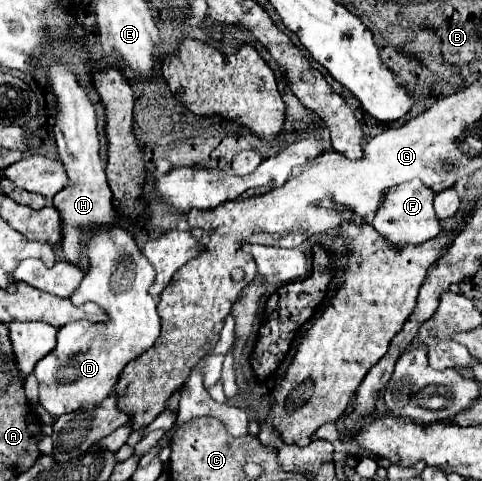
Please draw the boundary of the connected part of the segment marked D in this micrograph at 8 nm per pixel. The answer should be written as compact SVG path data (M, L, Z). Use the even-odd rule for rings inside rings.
M107 227L93 231L87 239L87 259L89 271L73 293L71 303L93 301L107 311L109 321L87 323L87 333L83 333L83 329L77 329L75 333L63 333L63 329L59 329L55 351L35 365L33 373L39 383L39 403L55 419L85 409L87 405L95 407L107 399L113 393L123 367L131 359L143 355L147 347L153 347L161 329L157 303L149 295L155 269L127 229Z

